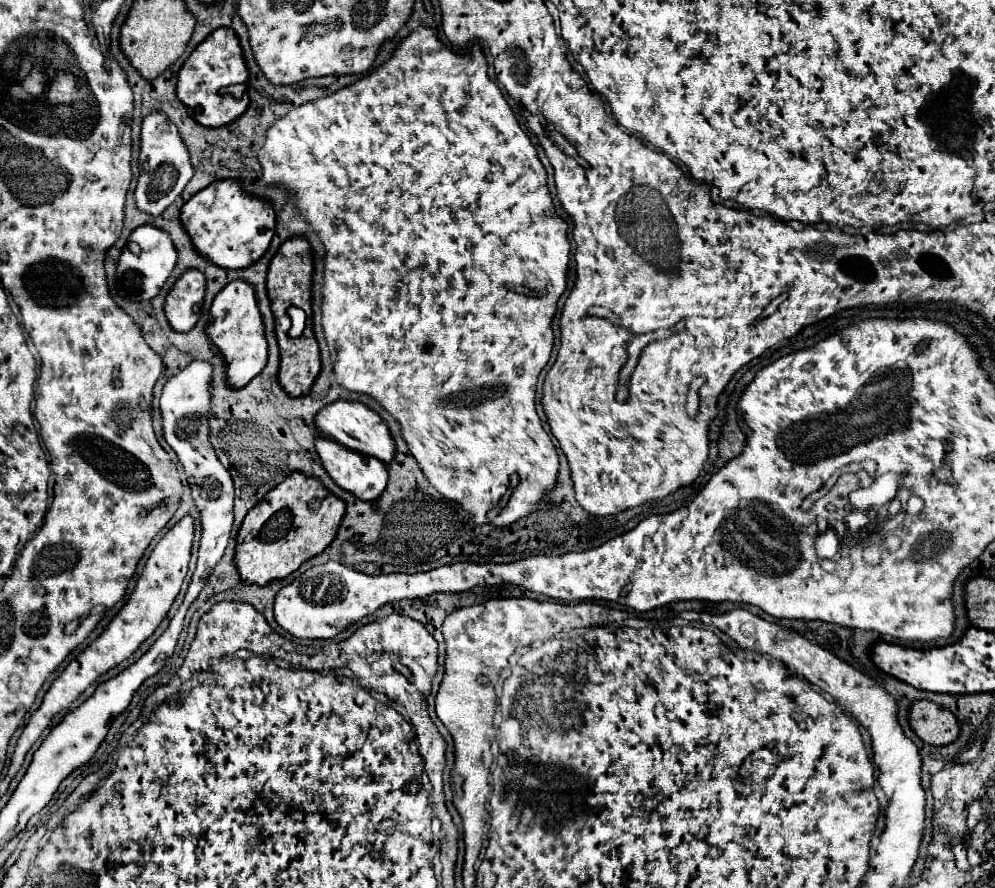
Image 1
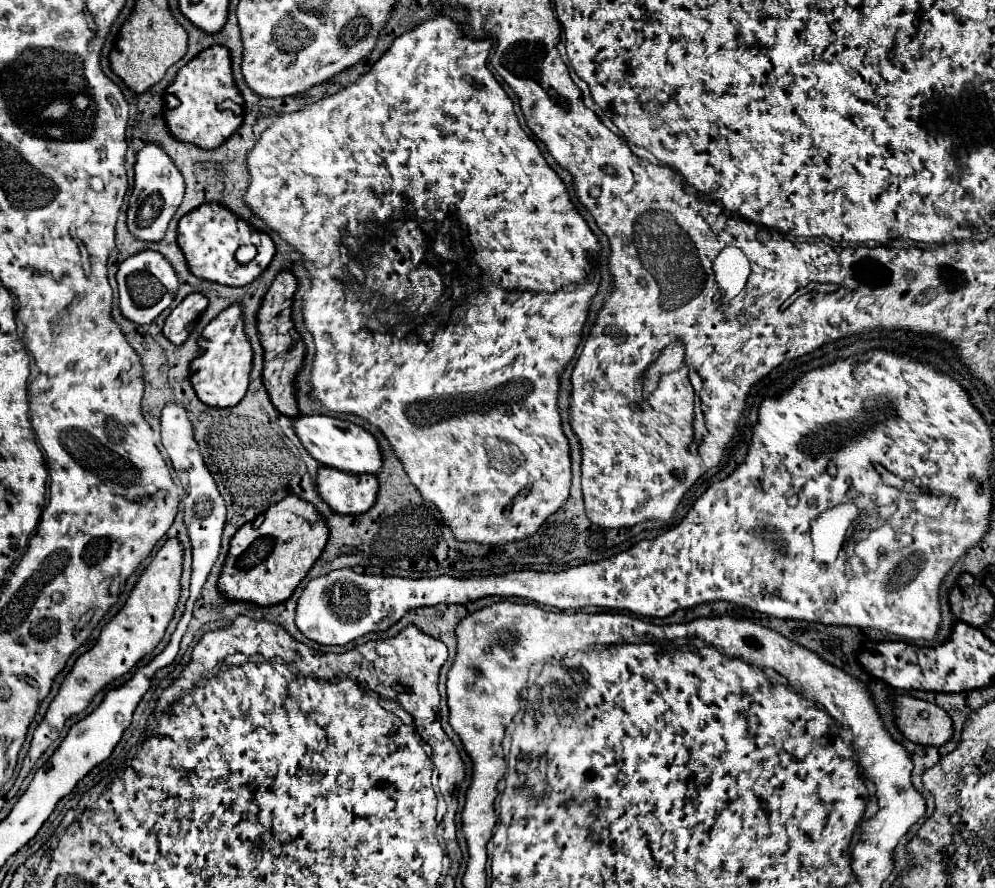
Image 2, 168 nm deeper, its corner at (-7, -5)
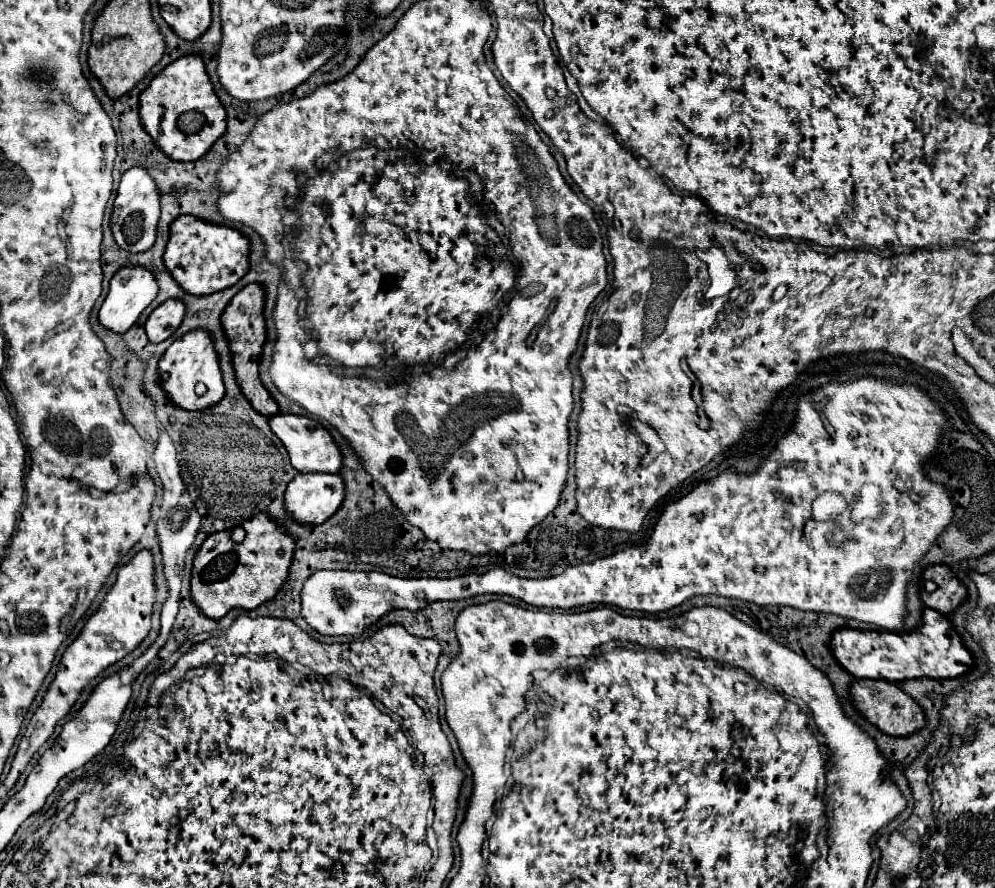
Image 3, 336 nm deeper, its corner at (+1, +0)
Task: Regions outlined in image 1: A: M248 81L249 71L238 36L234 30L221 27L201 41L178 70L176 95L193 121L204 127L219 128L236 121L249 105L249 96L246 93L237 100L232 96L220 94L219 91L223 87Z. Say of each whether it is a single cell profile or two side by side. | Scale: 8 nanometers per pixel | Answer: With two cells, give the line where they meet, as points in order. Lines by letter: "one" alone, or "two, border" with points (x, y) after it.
A: one

